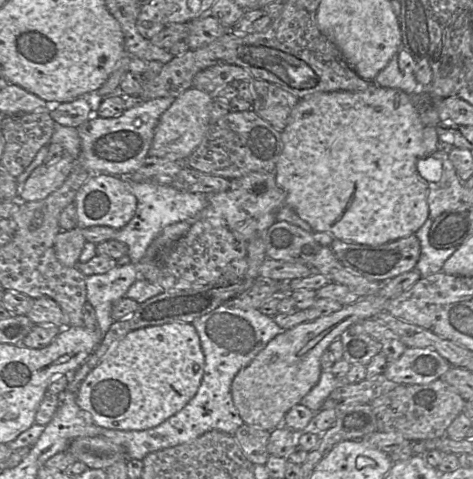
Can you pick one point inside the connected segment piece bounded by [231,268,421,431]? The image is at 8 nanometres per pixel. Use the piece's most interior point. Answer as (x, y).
(288, 367)

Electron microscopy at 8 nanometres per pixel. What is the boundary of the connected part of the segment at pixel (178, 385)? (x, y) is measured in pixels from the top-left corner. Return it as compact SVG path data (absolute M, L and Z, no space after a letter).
M175 322L157 326L148 326L133 330L114 343L106 352L100 363L86 376L76 393L76 403L84 411L90 413L94 423L100 427L121 430L141 431L154 428L179 412L197 393L205 369L205 356L200 337L192 323Z

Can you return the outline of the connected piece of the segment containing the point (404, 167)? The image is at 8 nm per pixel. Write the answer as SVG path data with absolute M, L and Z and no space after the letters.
M372 84L367 90L361 92L321 92L299 99L290 113L286 127L281 132L282 151L275 169L276 184L285 192L285 205L306 221L315 232L328 233L334 239L358 244L381 245L415 234L429 217L428 185L417 171L418 161L426 156L423 143L424 127L406 92L380 87L377 84Z

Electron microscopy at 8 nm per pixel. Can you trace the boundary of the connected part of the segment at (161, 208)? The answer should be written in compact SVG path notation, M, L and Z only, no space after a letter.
M128 176L122 177L130 186L137 199L137 208L133 218L120 230L114 240L125 243L128 247L127 255L132 264L138 264L146 254L150 243L171 224L182 221L194 221L208 203L208 194L183 192L172 185L162 185L153 182L136 182Z

